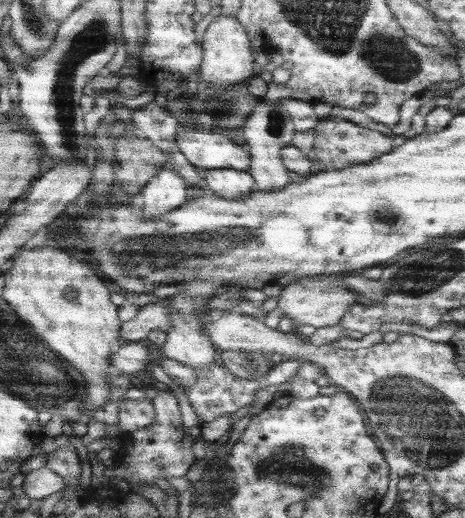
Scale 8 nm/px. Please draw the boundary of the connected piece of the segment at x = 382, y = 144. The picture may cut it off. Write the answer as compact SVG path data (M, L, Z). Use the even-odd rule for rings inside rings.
M326 118L324 122L320 122L316 126L316 142L314 142L314 152L318 162L322 164L322 168L326 170L342 170L350 168L356 164L366 164L382 154L388 154L388 150L392 150L392 140L388 136L384 136L382 132L376 130L368 130L368 128L360 128L352 122L344 122L338 118Z

